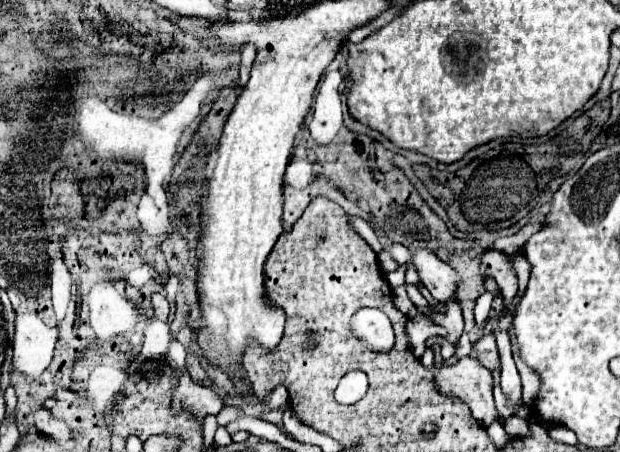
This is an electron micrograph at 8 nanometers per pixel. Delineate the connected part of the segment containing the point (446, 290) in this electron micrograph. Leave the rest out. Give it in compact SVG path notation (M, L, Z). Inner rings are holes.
M410 247L408 253L410 253L410 263L414 265L420 281L426 285L432 297L438 297L438 301L456 297L456 285L460 279L448 263L438 259L430 249Z

